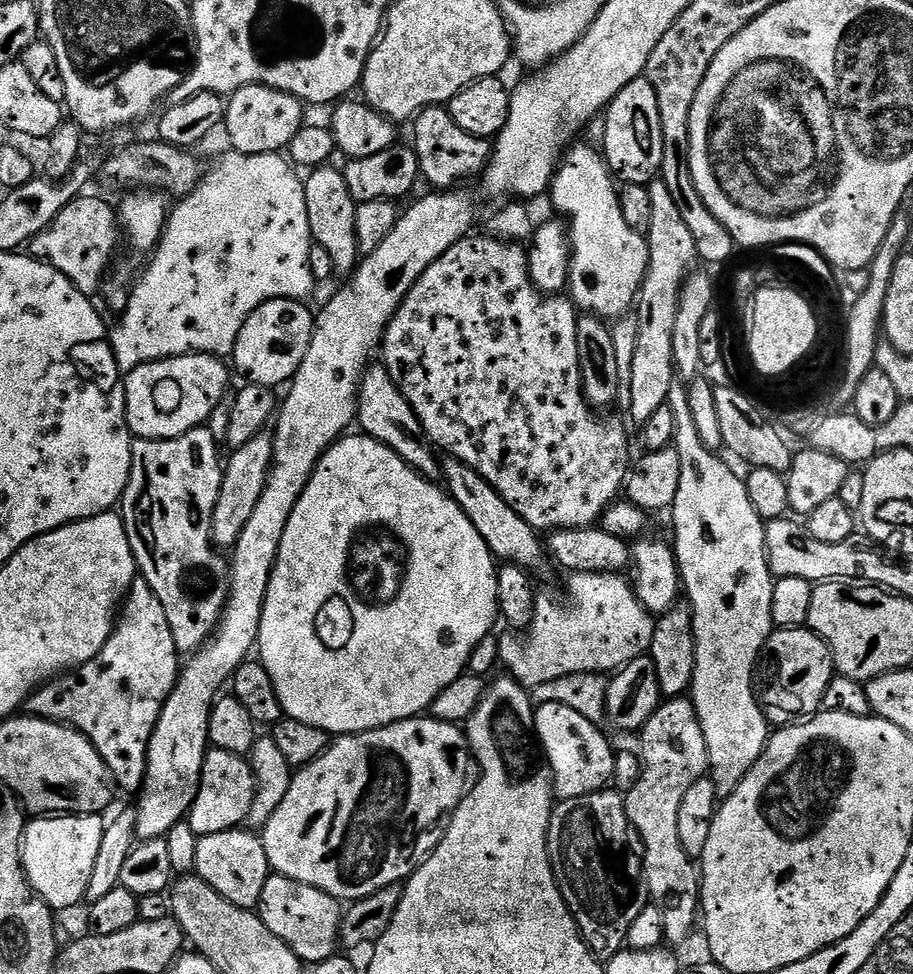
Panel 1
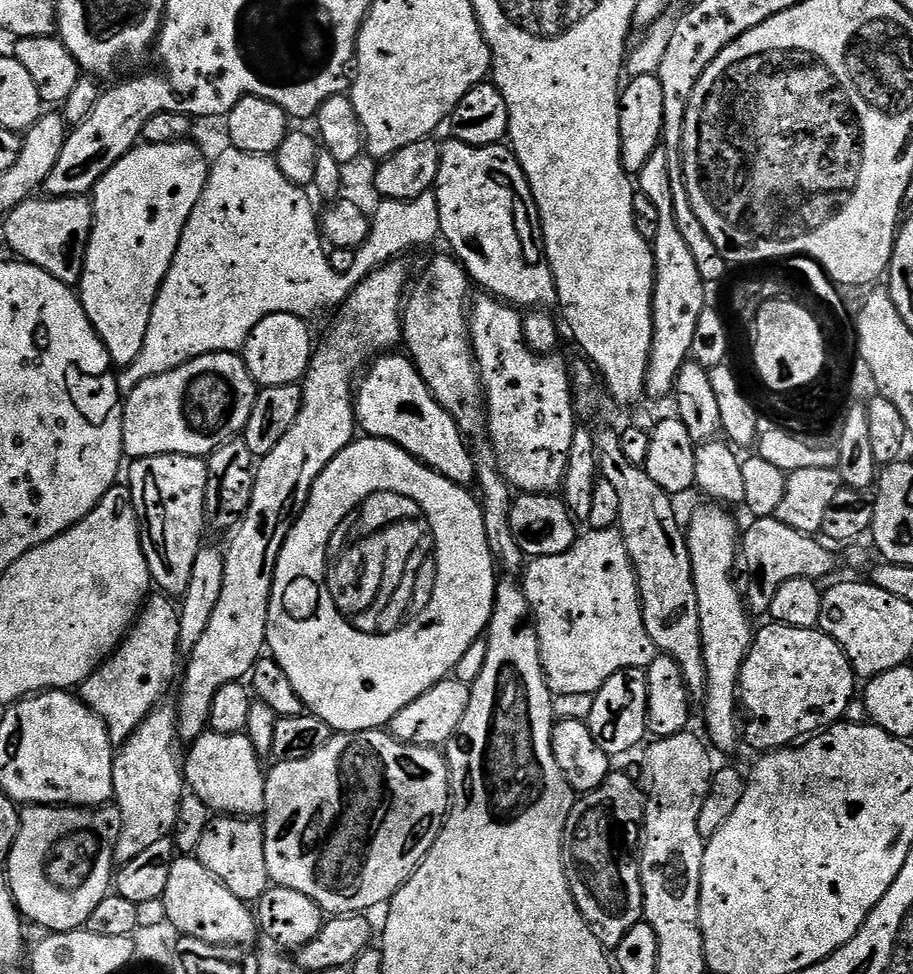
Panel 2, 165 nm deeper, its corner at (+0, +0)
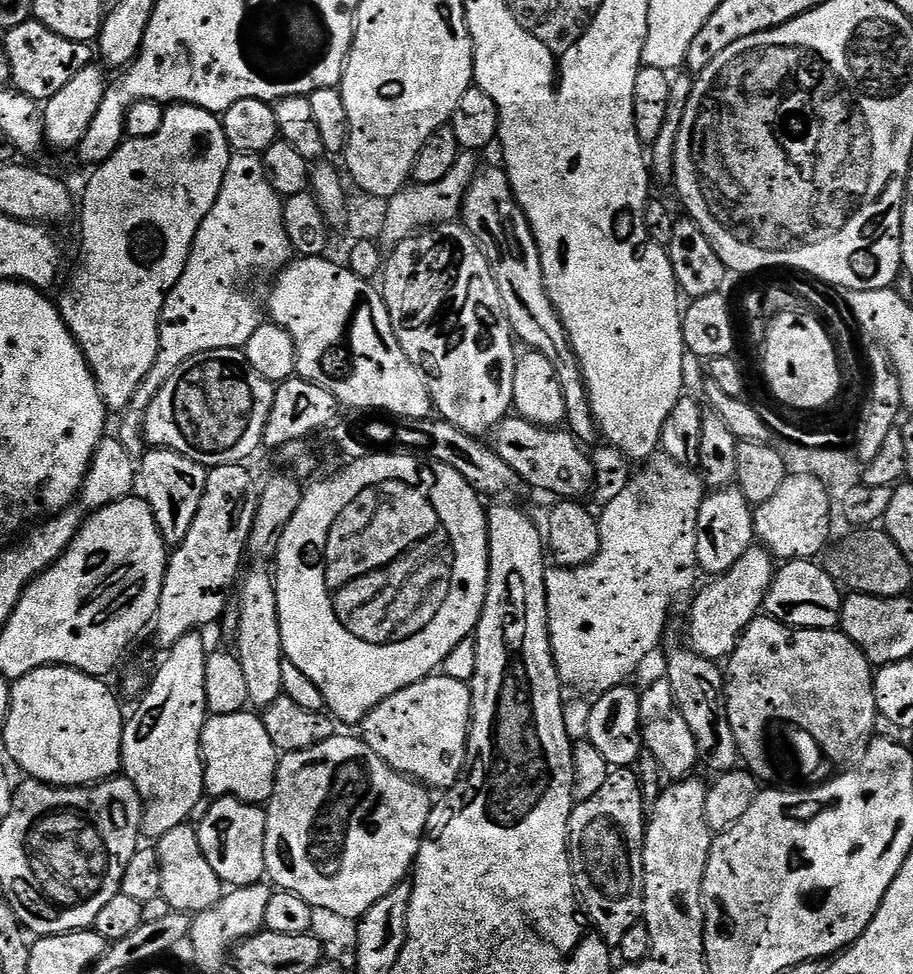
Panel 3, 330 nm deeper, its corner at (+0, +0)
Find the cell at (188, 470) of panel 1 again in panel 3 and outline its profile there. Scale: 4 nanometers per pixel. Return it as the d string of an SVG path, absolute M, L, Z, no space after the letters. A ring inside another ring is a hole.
M152 448L144 452L138 464L138 480L142 488L144 484L142 495L152 508L165 545L175 546L186 538L194 522L194 514L198 514L208 474L209 469L203 464L172 452L168 448Z

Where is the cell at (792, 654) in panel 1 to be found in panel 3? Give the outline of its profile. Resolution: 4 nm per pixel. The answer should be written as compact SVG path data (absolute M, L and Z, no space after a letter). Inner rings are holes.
M767 614L757 616L740 635L738 646L728 657L724 682L730 730L734 730L734 738L740 747L740 759L747 771L761 777L774 777L774 757L766 743L766 730L767 724L776 718L787 718L796 720L796 724L804 724L804 728L808 728L808 732L812 732L812 736L816 736L816 740L820 740L820 744L824 744L832 756L852 748L852 744L858 743L861 738L873 739L875 732L872 731L878 725L873 675L873 665L868 663L864 651L843 630L794 628Z

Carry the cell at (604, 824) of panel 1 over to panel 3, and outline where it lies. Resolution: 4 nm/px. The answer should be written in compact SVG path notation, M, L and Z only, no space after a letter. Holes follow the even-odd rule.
M632 768L609 771L602 790L594 798L579 801L568 823L568 856L572 859L572 878L576 881L579 903L587 919L609 949L619 949L626 930L641 923L644 915L644 829L646 804L640 780Z

